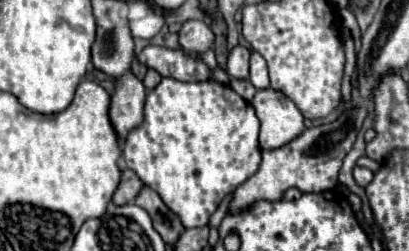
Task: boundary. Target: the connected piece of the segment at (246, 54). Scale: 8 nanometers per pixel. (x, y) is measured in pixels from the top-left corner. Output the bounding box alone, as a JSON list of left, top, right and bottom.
[226,45,250,79]

